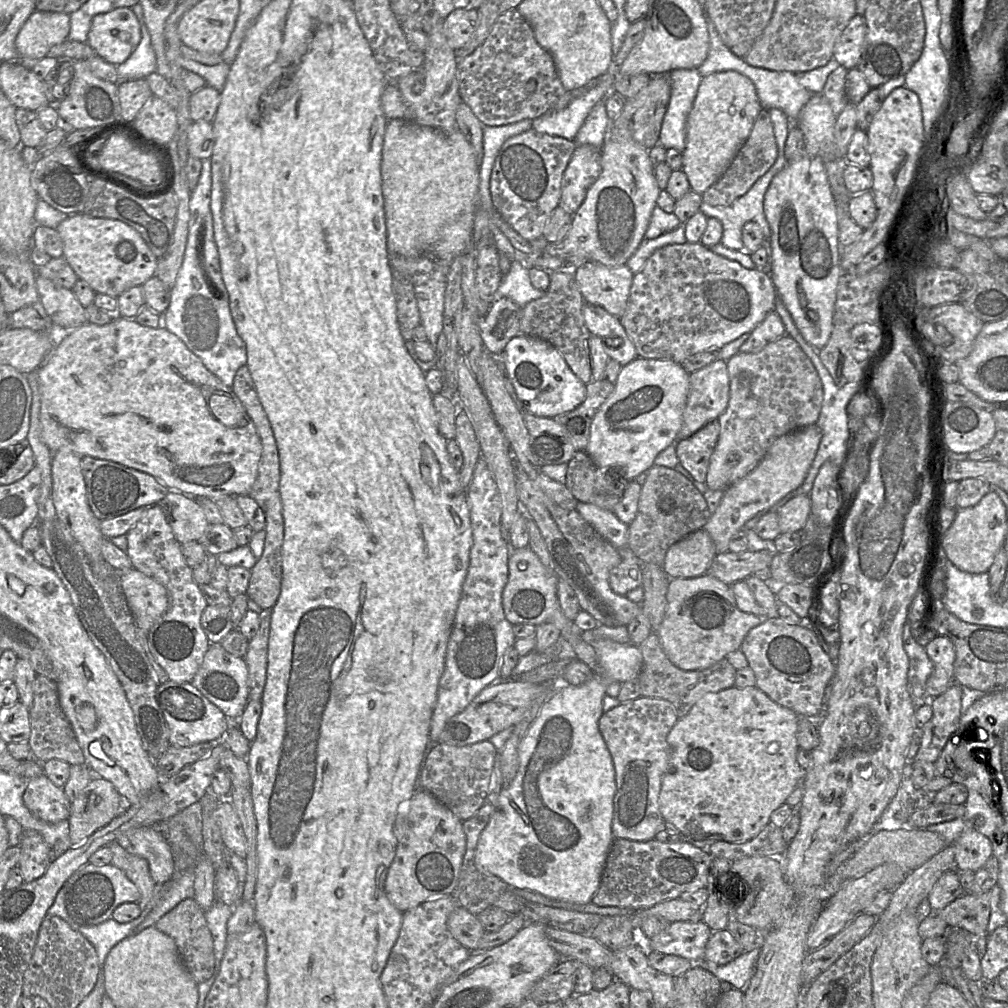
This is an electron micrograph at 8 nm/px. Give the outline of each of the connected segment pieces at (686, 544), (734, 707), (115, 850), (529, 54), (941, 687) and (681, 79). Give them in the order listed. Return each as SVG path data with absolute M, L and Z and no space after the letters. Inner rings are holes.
M701 528L669 548L663 570L671 579L698 577L708 572L716 555L712 538Z
M732 687L717 693L708 693L702 697L683 718L680 718L667 737L671 747L671 757L662 777L662 786L659 796L661 814L666 823L675 826L681 835L697 841L725 841L743 844L758 836L770 823L771 814L781 805L786 803L790 794L801 785L805 772L797 761L799 745L797 741L798 714L793 710L783 707L763 691L755 687Z
M117 841L108 846L112 851L110 864L124 872L127 878L138 888L140 892L138 904L142 912L143 907L151 900L156 886L149 871L148 861L127 852Z
M516 8L501 14L485 41L471 54L459 58L457 80L462 102L487 126L539 118L550 112L566 91L551 54L538 44L531 26ZM530 79L537 83L532 94L525 91L525 84Z
M937 636L925 650L934 666L925 687L925 698L929 700L943 694L955 682L956 654L952 641L946 636Z
M677 69L668 74L671 96L662 121L659 144L681 152L686 146L686 120L698 92L701 74L697 69Z

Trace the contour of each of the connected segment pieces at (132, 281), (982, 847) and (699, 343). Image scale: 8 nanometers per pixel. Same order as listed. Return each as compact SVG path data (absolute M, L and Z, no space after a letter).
M83 213L68 215L56 228L62 242L62 257L95 293L119 297L135 286L142 286L155 276L157 257L140 234L124 222L95 218Z
M968 826L953 844L955 868L977 871L993 856L992 843L972 826Z
M686 242L671 244L657 249L645 262L643 267L633 276L627 306L620 321L633 342L638 356L644 359L671 360L682 364L690 356L703 351L718 351L724 345L734 341L745 333L751 333L772 311L775 310L777 292L769 275L759 269L747 269L737 261L729 260L712 252L699 243Z

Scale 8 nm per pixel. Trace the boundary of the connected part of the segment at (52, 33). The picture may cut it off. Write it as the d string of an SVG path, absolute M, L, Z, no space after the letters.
M34 11L19 30L15 39L15 47L19 53L20 63L31 69L40 59L46 57L48 51L63 42L69 36L69 14L63 12Z

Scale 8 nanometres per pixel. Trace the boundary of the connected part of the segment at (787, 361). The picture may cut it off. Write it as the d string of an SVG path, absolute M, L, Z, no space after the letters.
M787 334L767 344L756 353L738 352L726 363L729 400L727 408L717 419L720 428L719 436L710 457L705 482L707 488L723 492L748 475L777 438L814 425L819 418L823 400L823 388L817 371L798 343Z

